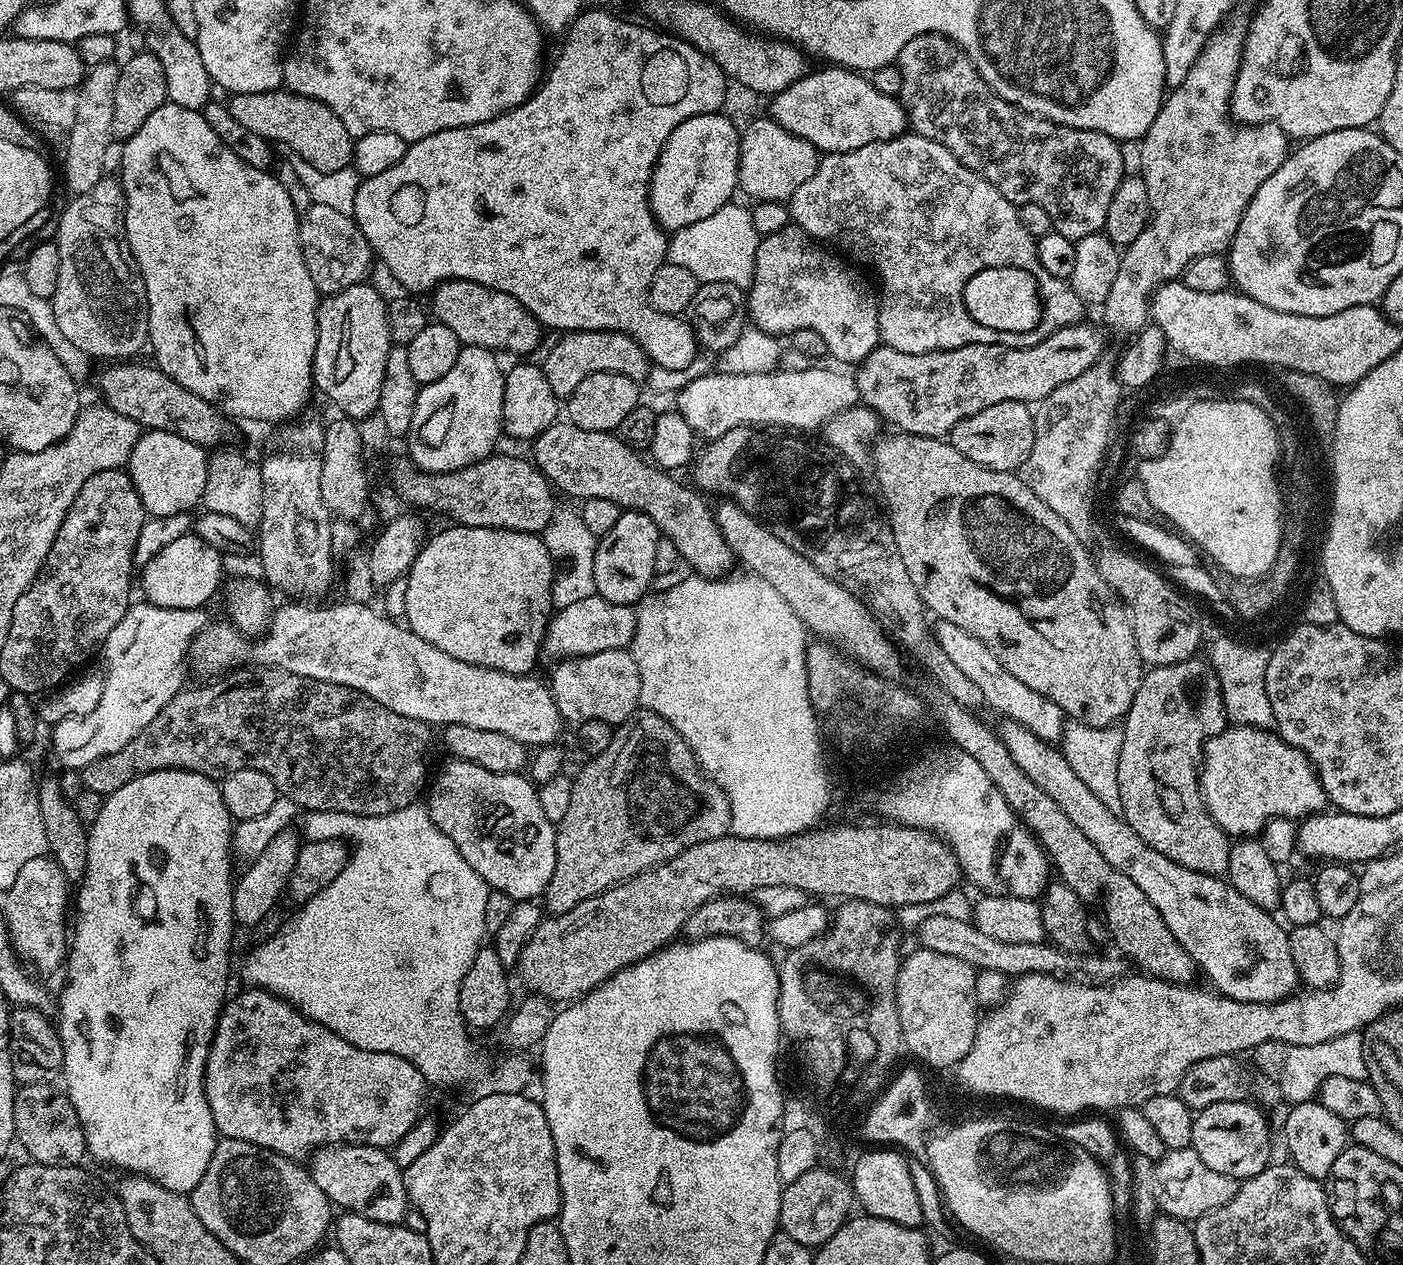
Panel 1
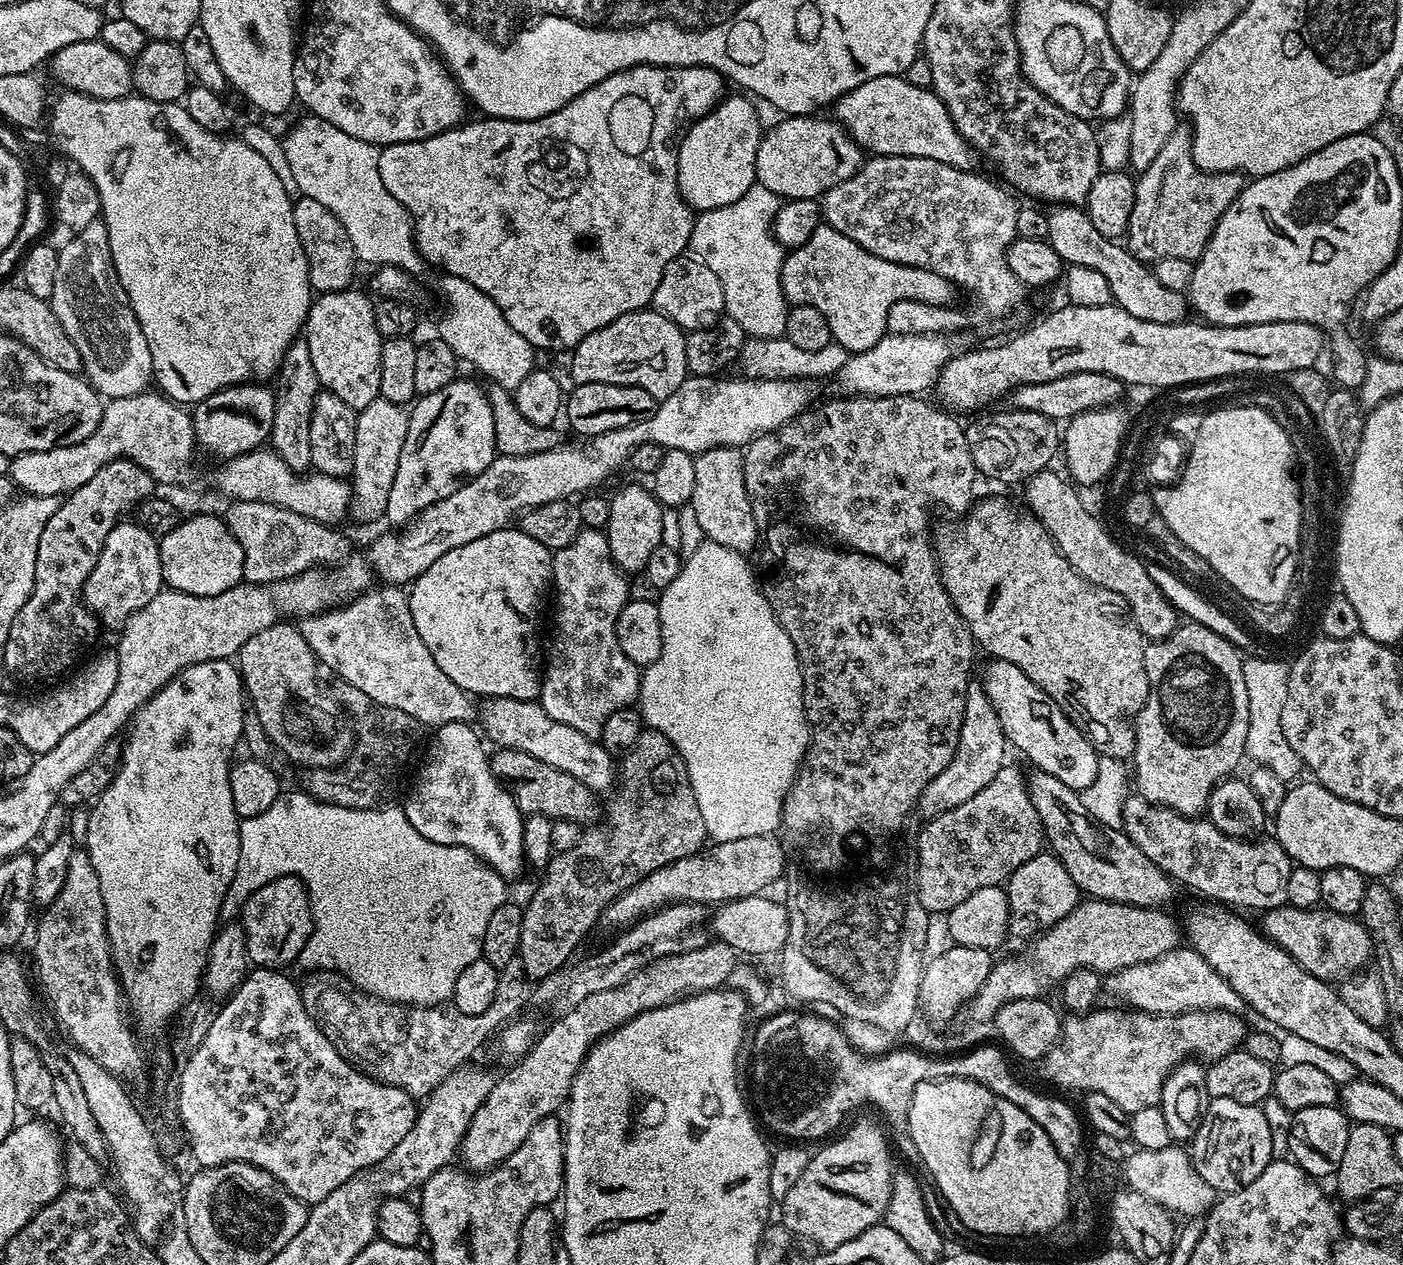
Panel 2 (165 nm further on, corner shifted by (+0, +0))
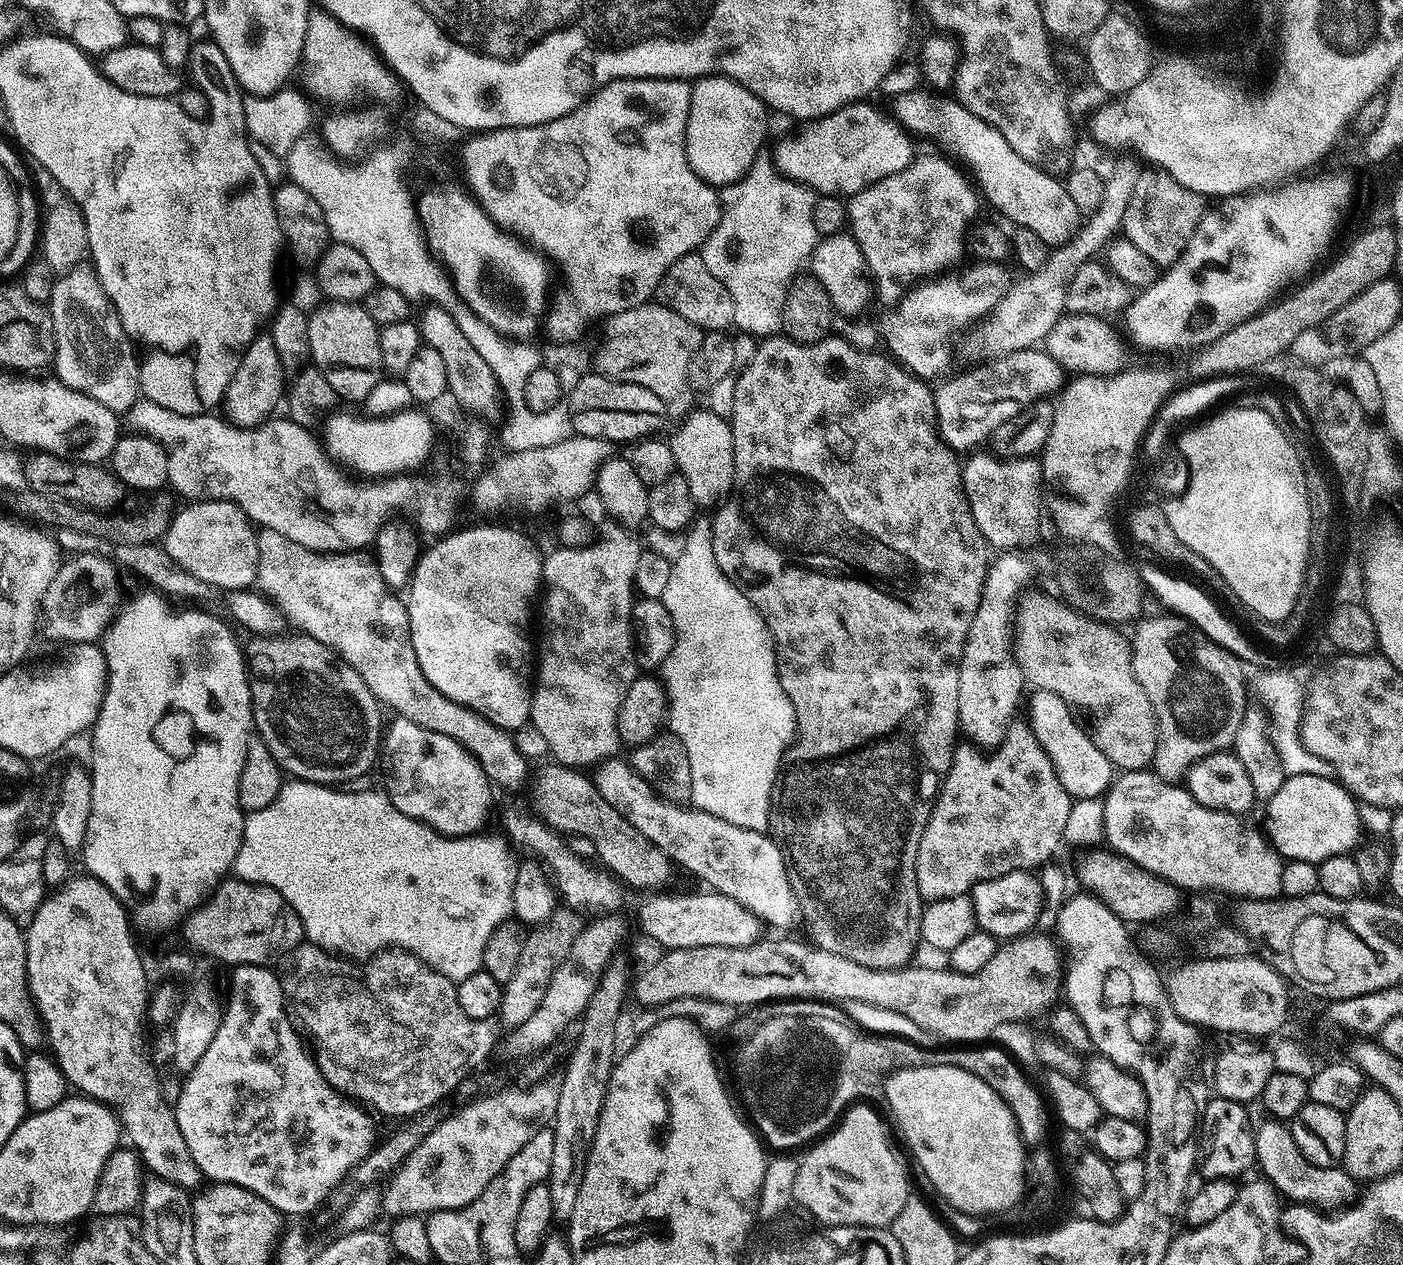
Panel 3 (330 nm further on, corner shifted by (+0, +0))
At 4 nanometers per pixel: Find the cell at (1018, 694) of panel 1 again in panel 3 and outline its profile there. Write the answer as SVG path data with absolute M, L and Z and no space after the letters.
M1037 691L1035 695L1036 709L1033 710L1030 720L1037 738L1040 739L1040 745L1056 767L1064 789L1078 800L1103 797L1114 779L1110 758L1106 758L1106 754L1102 754L1098 746L1094 746L1087 727L1078 719L1077 713L1068 707L1066 701L1058 698L1058 694Z

